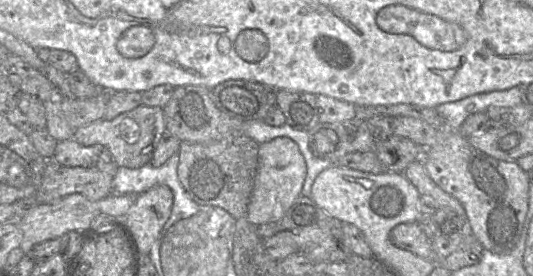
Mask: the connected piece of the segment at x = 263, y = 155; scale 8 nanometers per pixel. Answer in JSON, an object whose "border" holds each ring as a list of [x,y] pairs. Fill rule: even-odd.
{"border":[[[277,137],[260,144],[258,169],[247,210],[248,221],[253,225],[279,222],[301,195],[306,175],[306,161],[295,141],[288,137]]]}

